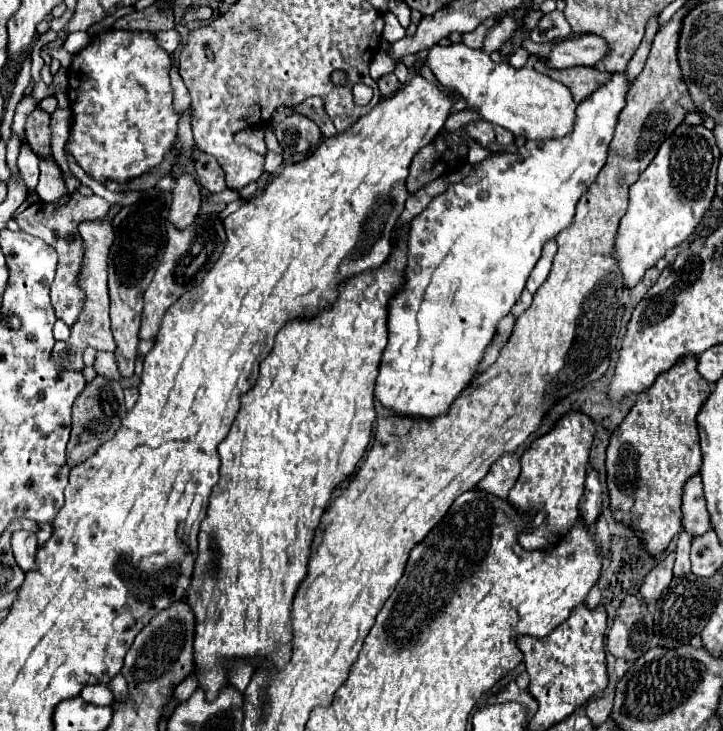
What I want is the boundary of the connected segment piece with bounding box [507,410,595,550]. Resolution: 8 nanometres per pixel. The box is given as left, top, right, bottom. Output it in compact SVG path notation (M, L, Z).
M571 410L565 416L561 416L547 434L535 438L531 446L523 452L521 476L511 488L507 498L519 512L525 512L529 516L539 510L547 512L547 520L541 528L531 528L529 532L521 534L523 548L535 550L547 546L549 542L555 542L579 518L579 500L585 490L585 476L593 436L595 436L593 420L585 412Z

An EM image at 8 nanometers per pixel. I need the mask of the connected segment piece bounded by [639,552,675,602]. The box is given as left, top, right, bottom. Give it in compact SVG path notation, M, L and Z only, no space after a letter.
M667 554L643 580L641 584L641 596L643 600L651 602L651 600L657 600L663 592L663 588L669 586L671 578L673 578L673 562L675 562L675 554Z

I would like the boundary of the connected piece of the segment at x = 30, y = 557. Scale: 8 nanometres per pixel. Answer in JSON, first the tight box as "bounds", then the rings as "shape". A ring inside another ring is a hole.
{"bounds":[11,530,37,572],"shape":[[[17,530],[11,536],[11,546],[13,546],[13,554],[17,564],[29,572],[35,568],[35,552],[37,552],[37,536],[35,532],[25,532],[25,530]]]}

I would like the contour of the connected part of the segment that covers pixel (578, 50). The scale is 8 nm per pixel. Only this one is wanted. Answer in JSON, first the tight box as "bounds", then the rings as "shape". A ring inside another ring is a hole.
{"bounds":[547,34,609,68],"shape":[[[581,34],[557,42],[547,56],[549,68],[571,68],[571,66],[595,66],[609,52],[607,42],[595,34]]]}

